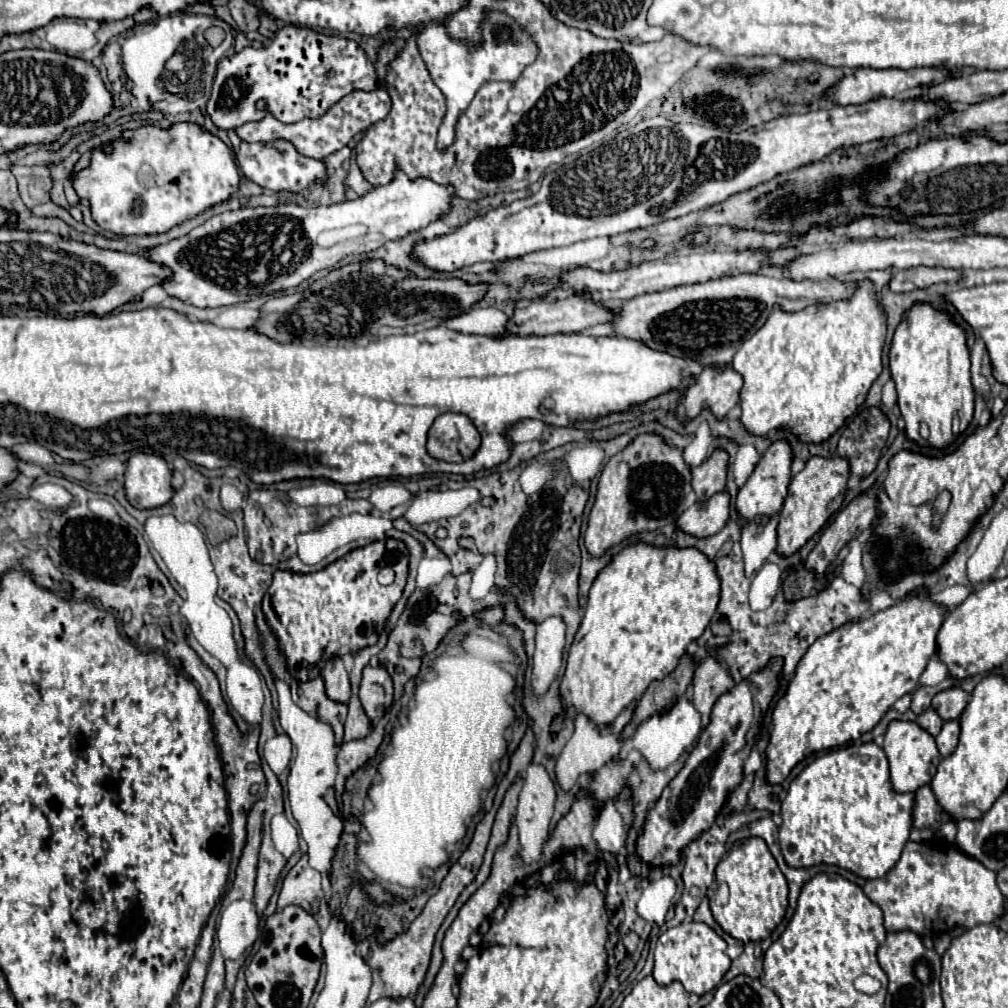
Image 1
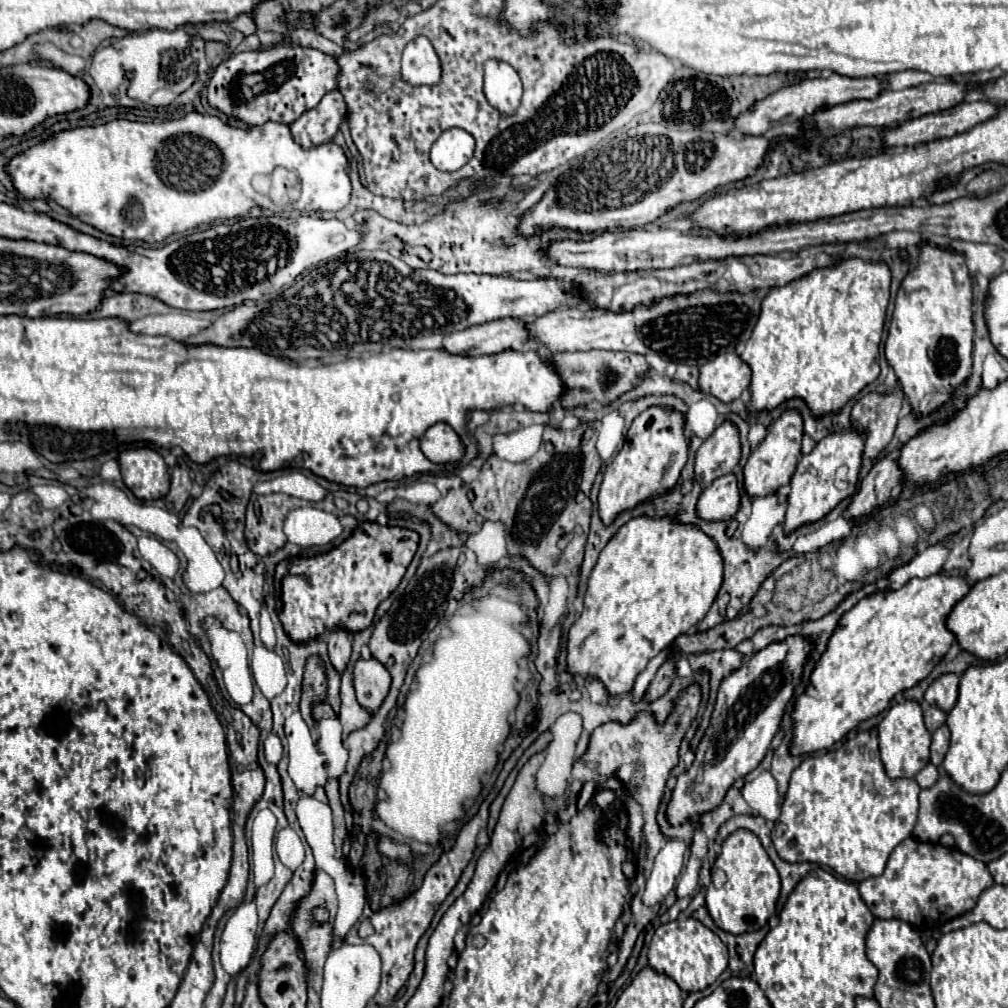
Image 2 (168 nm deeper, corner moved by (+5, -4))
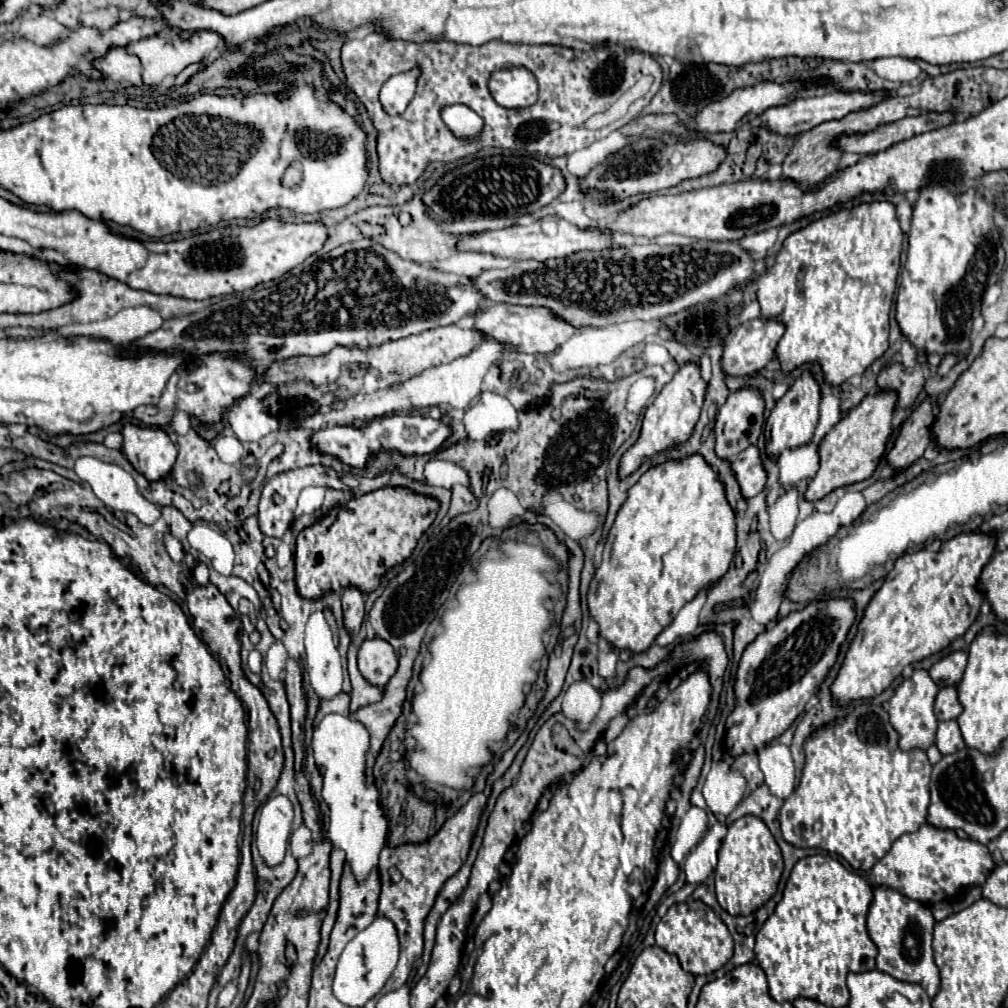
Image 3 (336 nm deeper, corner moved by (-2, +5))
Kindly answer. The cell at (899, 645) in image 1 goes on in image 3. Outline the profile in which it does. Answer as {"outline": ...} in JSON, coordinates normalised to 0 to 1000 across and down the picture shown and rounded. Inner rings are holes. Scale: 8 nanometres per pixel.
{"outline":[[[952,530],[937,538],[933,548],[913,546],[907,550],[897,550],[887,558],[887,563],[881,567],[881,573],[877,573],[875,583],[861,597],[849,631],[839,645],[839,653],[831,665],[831,671],[823,681],[829,700],[841,700],[845,694],[867,692],[875,688],[899,661],[931,649],[962,623],[976,597],[974,589],[968,585],[968,577],[974,563],[986,550],[986,538],[988,534],[984,530]]]}

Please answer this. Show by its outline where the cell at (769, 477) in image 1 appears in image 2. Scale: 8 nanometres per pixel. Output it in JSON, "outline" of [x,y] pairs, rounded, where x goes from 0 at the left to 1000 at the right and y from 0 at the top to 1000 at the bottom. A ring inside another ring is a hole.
{"outline":[[[779,406],[775,414],[765,420],[761,426],[759,436],[745,447],[743,457],[737,465],[739,469],[739,485],[745,493],[761,491],[777,483],[785,477],[785,471],[791,463],[791,457],[795,455],[795,436],[797,436],[797,414],[791,406]]]}

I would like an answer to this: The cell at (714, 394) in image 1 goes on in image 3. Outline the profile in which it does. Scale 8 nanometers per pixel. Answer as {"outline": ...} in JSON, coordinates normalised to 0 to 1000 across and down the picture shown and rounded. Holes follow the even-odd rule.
{"outline":[[[756,315],[734,321],[732,327],[718,341],[718,351],[714,357],[716,369],[720,373],[744,373],[756,367],[768,355],[770,339],[774,337],[776,331],[778,331],[778,323],[774,323],[772,319],[758,319]]]}

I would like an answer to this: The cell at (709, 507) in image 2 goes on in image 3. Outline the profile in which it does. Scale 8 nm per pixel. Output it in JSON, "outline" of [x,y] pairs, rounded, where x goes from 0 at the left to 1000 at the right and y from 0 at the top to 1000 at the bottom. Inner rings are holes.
{"outline":[[[744,442],[742,446],[738,446],[730,454],[726,454],[724,464],[732,476],[732,482],[734,482],[734,488],[738,494],[748,494],[752,488],[756,488],[756,484],[760,480],[760,468],[756,464],[750,442]]]}

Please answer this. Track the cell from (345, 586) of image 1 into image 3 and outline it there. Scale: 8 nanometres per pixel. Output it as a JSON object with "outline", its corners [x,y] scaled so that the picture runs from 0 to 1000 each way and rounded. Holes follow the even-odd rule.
{"outline":[[[379,484],[357,494],[349,494],[343,502],[329,506],[312,522],[302,524],[294,536],[294,585],[304,595],[315,595],[337,583],[355,583],[367,589],[377,581],[379,571],[393,560],[399,560],[413,544],[417,532],[431,518],[435,498],[413,492],[403,484]]]}

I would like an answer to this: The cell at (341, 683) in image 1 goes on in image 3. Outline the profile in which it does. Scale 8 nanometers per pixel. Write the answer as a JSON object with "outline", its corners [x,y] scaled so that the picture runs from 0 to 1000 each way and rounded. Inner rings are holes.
{"outline":[[[341,583],[339,587],[339,605],[341,605],[341,623],[347,631],[355,629],[361,615],[361,589],[353,583]]]}

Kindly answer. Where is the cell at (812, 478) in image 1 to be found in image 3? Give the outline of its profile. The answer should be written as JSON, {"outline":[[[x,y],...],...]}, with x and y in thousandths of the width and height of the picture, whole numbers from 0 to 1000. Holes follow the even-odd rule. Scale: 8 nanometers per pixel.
{"outline":[[[871,389],[867,393],[859,393],[813,437],[813,442],[812,442],[813,464],[798,488],[800,496],[804,498],[815,496],[819,490],[823,490],[829,484],[849,480],[865,472],[865,468],[869,466],[877,450],[879,437],[883,433],[887,399],[889,399],[887,389]]]}

